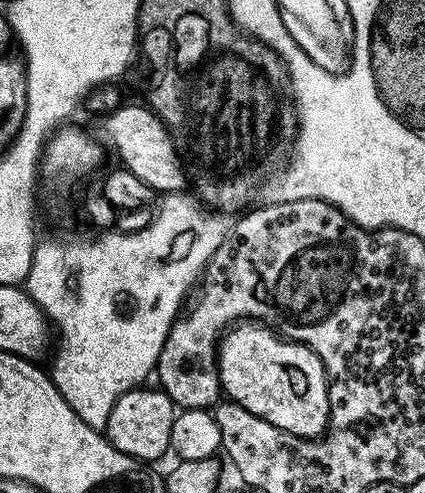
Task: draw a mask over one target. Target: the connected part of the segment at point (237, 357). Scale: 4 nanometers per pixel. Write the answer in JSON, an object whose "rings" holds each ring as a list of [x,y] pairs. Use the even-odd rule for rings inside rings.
{"rings":[[[256,320],[233,325],[217,347],[223,393],[238,406],[299,438],[319,438],[328,427],[328,378],[321,358],[302,342],[283,339]]]}

